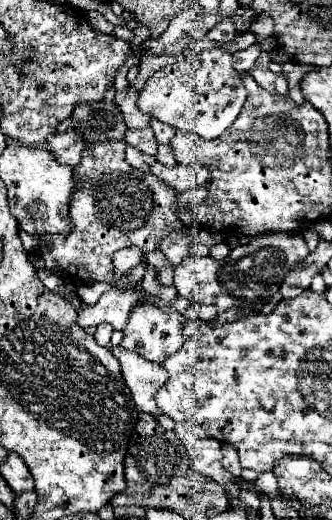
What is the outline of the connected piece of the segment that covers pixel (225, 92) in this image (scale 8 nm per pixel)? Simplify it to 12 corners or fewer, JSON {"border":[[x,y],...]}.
{"border":[[212,48],[154,72],[138,108],[214,140],[246,88]]}

